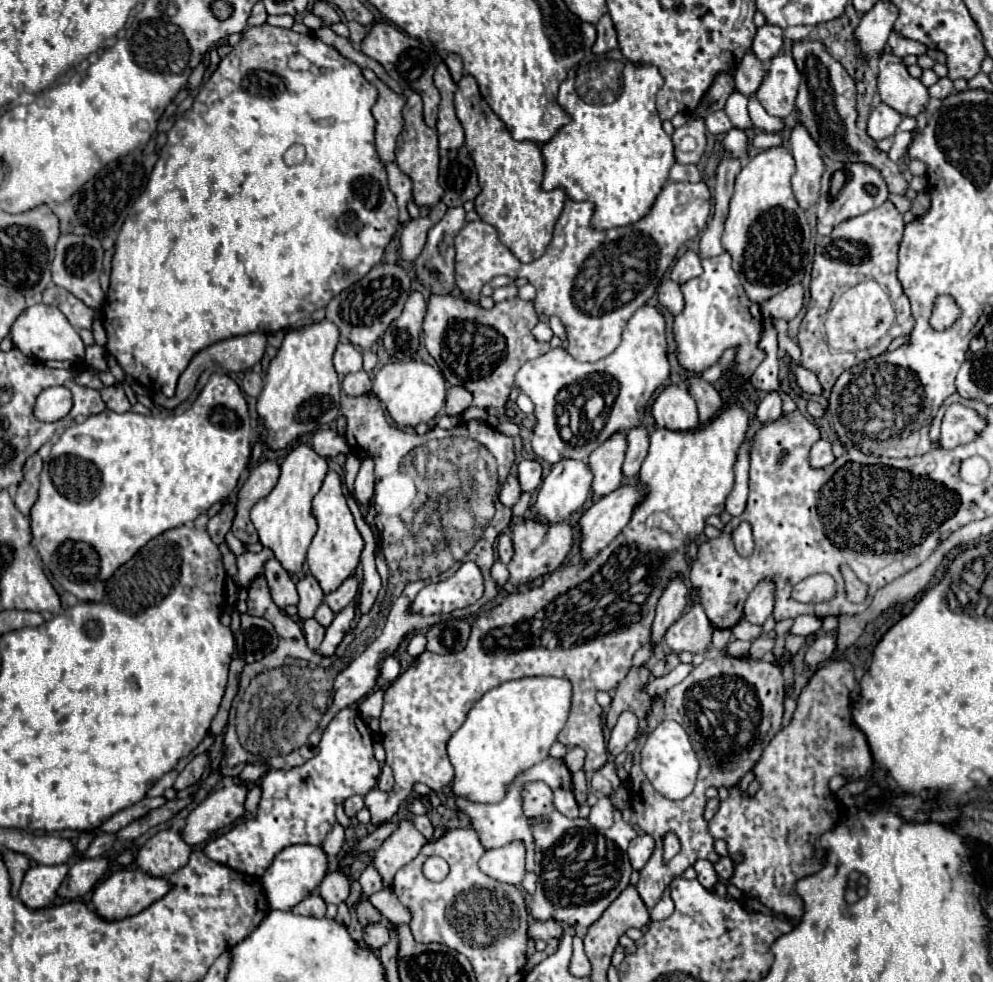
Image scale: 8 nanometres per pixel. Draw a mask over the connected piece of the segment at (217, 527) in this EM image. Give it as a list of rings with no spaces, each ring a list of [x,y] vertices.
[[[224,504],[224,508],[214,518],[210,518],[210,522],[206,526],[206,532],[210,534],[214,544],[224,542],[224,536],[228,534],[228,530],[232,526],[232,520],[234,520],[234,508],[230,504]]]

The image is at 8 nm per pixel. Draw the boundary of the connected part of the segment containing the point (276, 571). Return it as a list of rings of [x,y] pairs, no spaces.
[[[270,558],[264,564],[264,578],[268,582],[270,594],[274,604],[284,610],[290,604],[298,602],[298,592],[296,592],[296,584],[292,582],[290,574],[282,568],[282,564],[276,558]]]

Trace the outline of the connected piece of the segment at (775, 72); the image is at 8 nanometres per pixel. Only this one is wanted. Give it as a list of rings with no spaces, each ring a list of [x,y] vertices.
[[[778,54],[768,66],[768,76],[756,96],[770,116],[786,118],[794,112],[794,100],[800,86],[800,72],[790,54]]]

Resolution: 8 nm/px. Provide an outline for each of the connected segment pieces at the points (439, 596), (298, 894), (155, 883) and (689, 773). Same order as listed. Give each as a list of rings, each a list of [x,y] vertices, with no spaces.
[[[464,562],[458,568],[458,572],[452,574],[448,580],[424,586],[418,592],[412,610],[424,616],[448,614],[452,610],[466,608],[478,602],[482,594],[484,594],[484,584],[480,568],[474,562]]]
[[[310,844],[286,846],[286,850],[274,856],[270,870],[266,870],[266,874],[262,876],[262,890],[266,890],[266,900],[270,902],[270,908],[292,910],[298,902],[302,902],[302,898],[310,896],[316,890],[326,872],[328,872],[328,860],[320,846],[310,846]]]
[[[128,868],[128,870],[120,870],[114,872],[110,878],[106,878],[104,882],[100,882],[92,894],[92,904],[94,904],[94,912],[104,918],[104,920],[122,920],[128,916],[134,916],[138,912],[142,912],[144,908],[148,908],[152,902],[160,900],[168,890],[170,890],[170,882],[166,878],[152,878],[148,874],[144,874],[138,868]]]
[[[662,722],[646,740],[644,748],[642,748],[642,770],[646,774],[646,778],[650,780],[650,784],[664,796],[670,800],[682,800],[686,798],[692,790],[694,790],[694,782],[696,782],[696,774],[698,774],[698,758],[692,750],[692,744],[688,740],[686,730],[678,724],[678,722]]]

